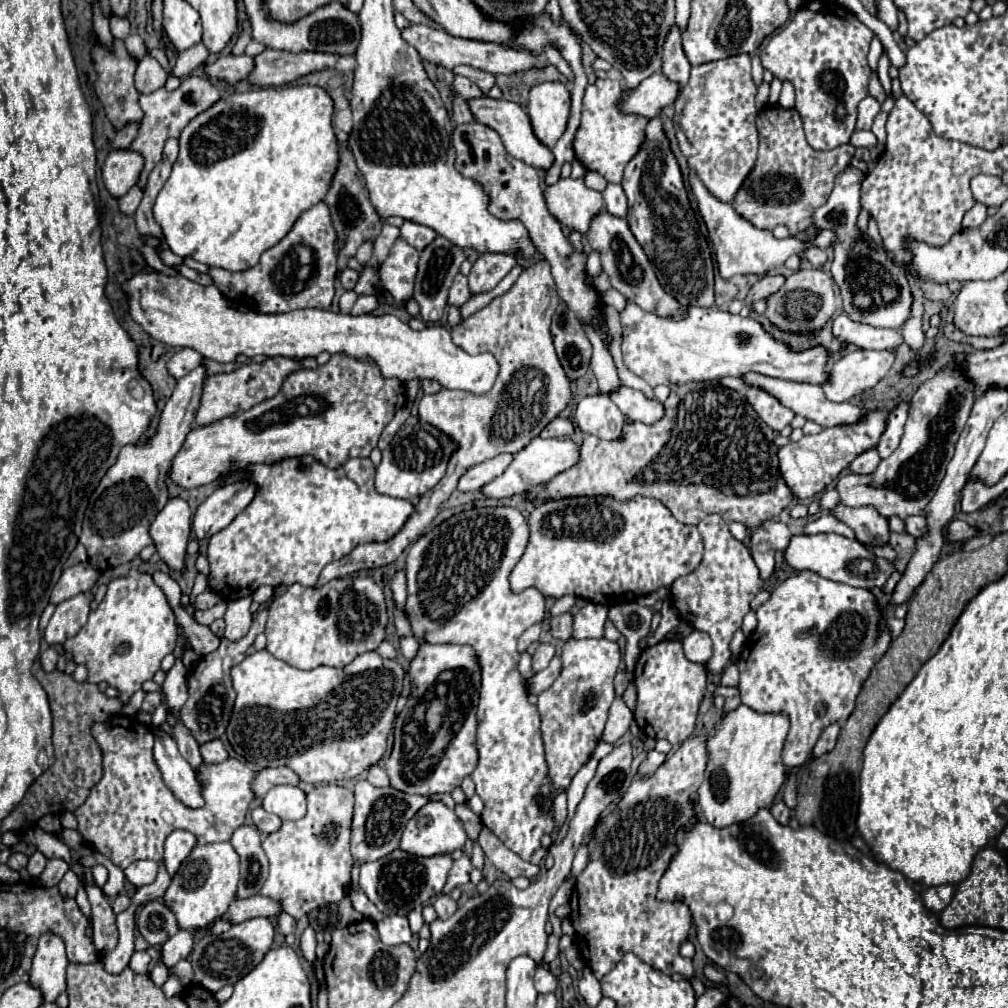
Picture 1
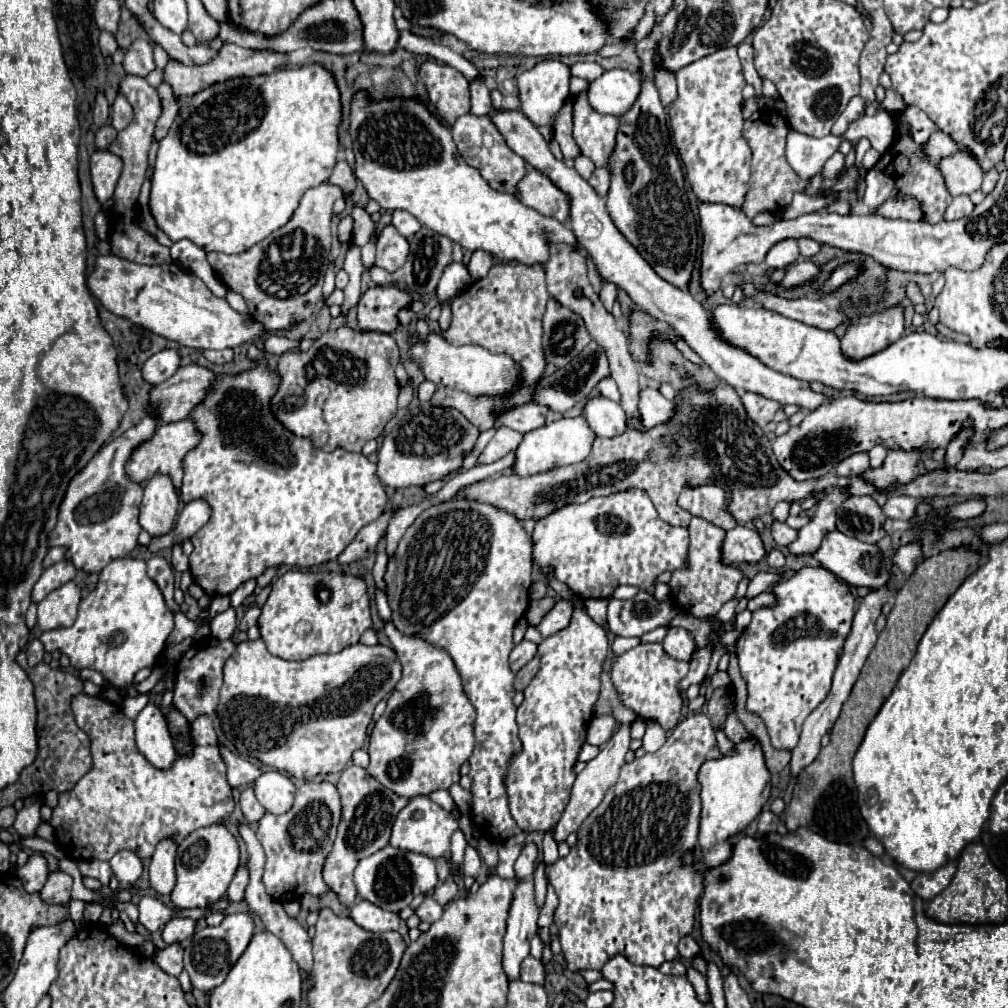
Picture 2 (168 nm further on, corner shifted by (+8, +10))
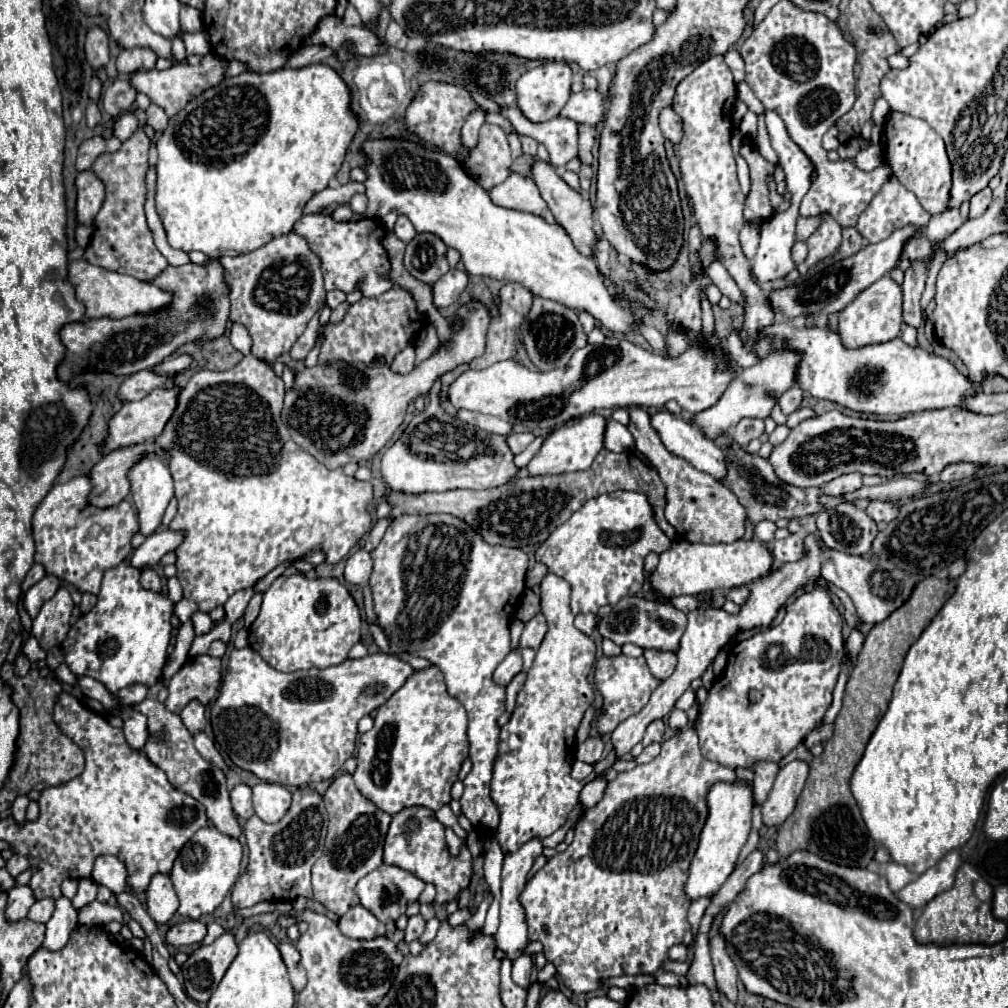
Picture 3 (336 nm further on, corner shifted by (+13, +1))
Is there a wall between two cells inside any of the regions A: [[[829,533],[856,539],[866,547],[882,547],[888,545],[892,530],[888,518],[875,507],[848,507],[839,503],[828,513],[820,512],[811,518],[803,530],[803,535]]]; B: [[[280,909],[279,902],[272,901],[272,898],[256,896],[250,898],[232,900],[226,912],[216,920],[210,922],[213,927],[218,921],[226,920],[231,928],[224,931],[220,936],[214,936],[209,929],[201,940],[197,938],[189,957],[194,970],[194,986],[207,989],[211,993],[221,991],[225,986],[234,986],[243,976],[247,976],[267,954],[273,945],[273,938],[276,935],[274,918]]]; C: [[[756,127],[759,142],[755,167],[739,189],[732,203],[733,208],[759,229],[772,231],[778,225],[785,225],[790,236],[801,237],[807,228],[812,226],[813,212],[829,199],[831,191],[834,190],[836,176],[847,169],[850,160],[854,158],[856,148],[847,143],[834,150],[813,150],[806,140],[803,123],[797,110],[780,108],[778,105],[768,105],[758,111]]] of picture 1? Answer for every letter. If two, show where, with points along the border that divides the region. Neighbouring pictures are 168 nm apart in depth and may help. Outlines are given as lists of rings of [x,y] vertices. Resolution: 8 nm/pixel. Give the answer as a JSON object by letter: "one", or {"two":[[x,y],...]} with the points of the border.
{"A":{"two":[[828,512],[842,521],[854,533],[856,538]]},"B":{"two":[[273,918],[264,916],[251,917],[232,925]]},"C":"one"}

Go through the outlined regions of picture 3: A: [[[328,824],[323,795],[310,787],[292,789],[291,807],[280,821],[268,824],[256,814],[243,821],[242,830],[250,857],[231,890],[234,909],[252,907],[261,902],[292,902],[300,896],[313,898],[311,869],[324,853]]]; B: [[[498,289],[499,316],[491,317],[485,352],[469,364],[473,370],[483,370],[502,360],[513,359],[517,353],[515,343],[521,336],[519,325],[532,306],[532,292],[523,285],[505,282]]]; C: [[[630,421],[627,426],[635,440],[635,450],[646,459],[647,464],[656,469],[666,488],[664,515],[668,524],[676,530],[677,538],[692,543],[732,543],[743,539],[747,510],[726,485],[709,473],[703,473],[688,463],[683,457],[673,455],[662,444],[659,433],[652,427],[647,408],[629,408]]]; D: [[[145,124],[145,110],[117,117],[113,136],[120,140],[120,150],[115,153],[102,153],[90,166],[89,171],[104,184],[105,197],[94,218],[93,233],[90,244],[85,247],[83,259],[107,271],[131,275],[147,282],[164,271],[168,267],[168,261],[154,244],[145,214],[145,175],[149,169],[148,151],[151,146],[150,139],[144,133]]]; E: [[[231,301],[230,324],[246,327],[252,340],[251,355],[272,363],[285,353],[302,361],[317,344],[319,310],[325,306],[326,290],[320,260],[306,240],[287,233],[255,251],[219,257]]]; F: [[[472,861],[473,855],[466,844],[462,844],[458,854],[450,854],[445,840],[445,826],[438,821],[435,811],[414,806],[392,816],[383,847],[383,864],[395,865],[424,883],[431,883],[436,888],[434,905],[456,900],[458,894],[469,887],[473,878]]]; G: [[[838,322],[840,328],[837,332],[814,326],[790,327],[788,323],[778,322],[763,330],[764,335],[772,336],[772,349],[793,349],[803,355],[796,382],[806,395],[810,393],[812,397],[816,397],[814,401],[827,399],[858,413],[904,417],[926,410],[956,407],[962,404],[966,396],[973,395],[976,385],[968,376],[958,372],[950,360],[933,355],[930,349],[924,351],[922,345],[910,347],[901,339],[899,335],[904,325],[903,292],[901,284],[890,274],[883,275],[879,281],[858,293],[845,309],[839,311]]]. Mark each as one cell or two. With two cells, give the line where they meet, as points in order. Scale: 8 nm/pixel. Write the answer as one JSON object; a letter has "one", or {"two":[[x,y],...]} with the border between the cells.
{"A":"one","B":"one","C":"one","D":{"two":[[135,114],[138,122],[137,128],[128,138],[121,142]]},"E":{"two":[[318,312],[307,323],[289,351]]},"F":"one","G":{"two":[[837,331],[842,343],[847,347],[884,342],[899,336]]}}

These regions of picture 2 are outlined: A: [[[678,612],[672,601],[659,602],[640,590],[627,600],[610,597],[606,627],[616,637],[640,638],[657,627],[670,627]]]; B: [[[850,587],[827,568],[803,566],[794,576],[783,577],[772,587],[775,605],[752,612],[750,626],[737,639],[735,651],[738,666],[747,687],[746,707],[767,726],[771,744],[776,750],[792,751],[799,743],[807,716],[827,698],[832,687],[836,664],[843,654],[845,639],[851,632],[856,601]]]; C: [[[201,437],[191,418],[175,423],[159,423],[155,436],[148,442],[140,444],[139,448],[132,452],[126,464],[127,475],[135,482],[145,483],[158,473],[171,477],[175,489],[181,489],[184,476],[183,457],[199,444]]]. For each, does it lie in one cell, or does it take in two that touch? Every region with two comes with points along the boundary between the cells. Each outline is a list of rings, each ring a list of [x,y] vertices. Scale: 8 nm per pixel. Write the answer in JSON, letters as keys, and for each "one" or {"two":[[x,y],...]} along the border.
{"A":"one","B":"one","C":"one"}

